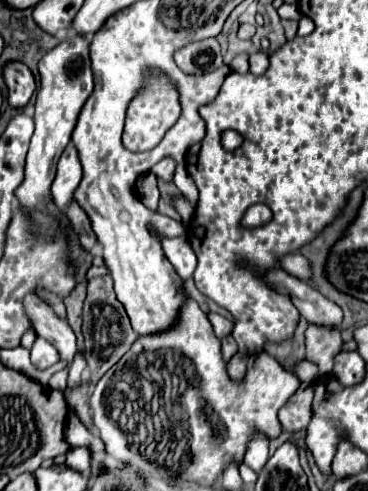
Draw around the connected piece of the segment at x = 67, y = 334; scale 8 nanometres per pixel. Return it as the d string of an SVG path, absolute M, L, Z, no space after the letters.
M35 295L25 297L25 311L27 311L37 335L47 339L51 345L55 345L55 349L59 351L63 361L73 363L77 345L75 345L75 333L69 327L69 323L65 319L59 319L53 313L53 309L49 309L49 305L39 301L39 297L35 297Z

